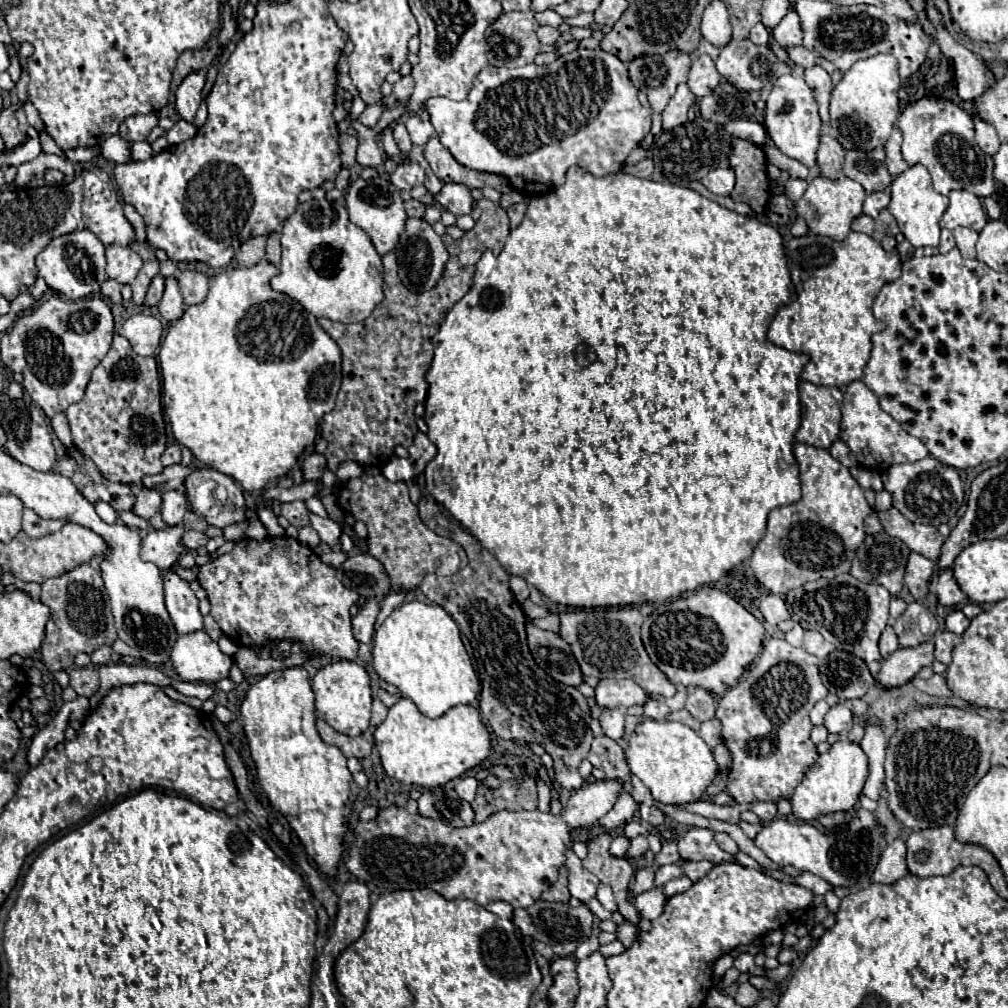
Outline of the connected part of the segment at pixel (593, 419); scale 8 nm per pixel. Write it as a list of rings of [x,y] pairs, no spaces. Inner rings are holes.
[[[571,166],[567,170],[567,180],[563,186],[529,200],[523,222],[519,224],[519,228],[511,230],[501,254],[495,256],[491,250],[487,250],[481,256],[481,260],[477,262],[471,290],[447,312],[447,318],[443,320],[437,336],[433,338],[435,356],[433,356],[431,368],[425,374],[425,380],[429,382],[429,392],[427,392],[427,400],[425,400],[423,418],[429,426],[427,436],[437,446],[439,452],[425,468],[429,494],[439,504],[443,504],[443,508],[449,510],[449,514],[453,518],[457,518],[481,542],[481,546],[487,552],[491,552],[497,558],[497,562],[505,568],[507,574],[525,578],[527,584],[535,586],[539,592],[543,592],[555,604],[573,606],[573,608],[629,606],[629,604],[643,604],[643,602],[663,604],[669,600],[677,600],[685,592],[693,592],[697,586],[717,582],[723,574],[727,574],[731,568],[735,568],[737,564],[741,564],[743,560],[747,560],[753,554],[753,548],[765,536],[767,514],[773,508],[793,504],[801,498],[799,464],[793,456],[793,444],[795,444],[795,432],[799,430],[799,424],[801,424],[801,400],[799,400],[799,390],[797,390],[799,376],[801,376],[803,366],[809,362],[809,356],[795,354],[781,346],[775,346],[775,344],[767,342],[767,336],[765,336],[775,312],[793,300],[795,300],[795,288],[791,284],[791,276],[787,270],[787,262],[785,262],[785,254],[783,254],[783,240],[781,240],[781,234],[773,226],[759,222],[755,216],[741,216],[725,206],[719,206],[717,202],[713,202],[709,198],[703,198],[699,192],[685,188],[685,186],[643,180],[643,178],[637,178],[627,172],[615,172],[615,174],[597,178],[579,166]]]

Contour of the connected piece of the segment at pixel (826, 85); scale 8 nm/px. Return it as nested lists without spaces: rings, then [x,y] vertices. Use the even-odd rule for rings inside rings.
[[[815,64],[813,68],[807,68],[803,74],[807,86],[815,92],[815,100],[819,104],[819,114],[825,124],[829,124],[829,96],[831,96],[831,76]]]

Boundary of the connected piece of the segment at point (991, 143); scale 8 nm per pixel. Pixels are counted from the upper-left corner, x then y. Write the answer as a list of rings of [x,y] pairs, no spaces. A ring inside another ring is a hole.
[[[973,116],[973,122],[975,122],[975,132],[977,132],[975,140],[977,140],[979,148],[981,148],[985,154],[989,154],[989,156],[997,154],[1001,142],[999,142],[999,138],[997,138],[995,128],[993,128],[991,124],[983,122],[979,116]]]

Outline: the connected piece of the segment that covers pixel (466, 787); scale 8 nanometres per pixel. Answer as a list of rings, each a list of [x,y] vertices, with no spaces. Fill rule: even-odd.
[[[463,776],[457,780],[455,784],[455,792],[461,796],[461,800],[465,802],[471,802],[475,798],[475,790],[477,790],[477,780],[475,778],[469,778],[469,776]]]

